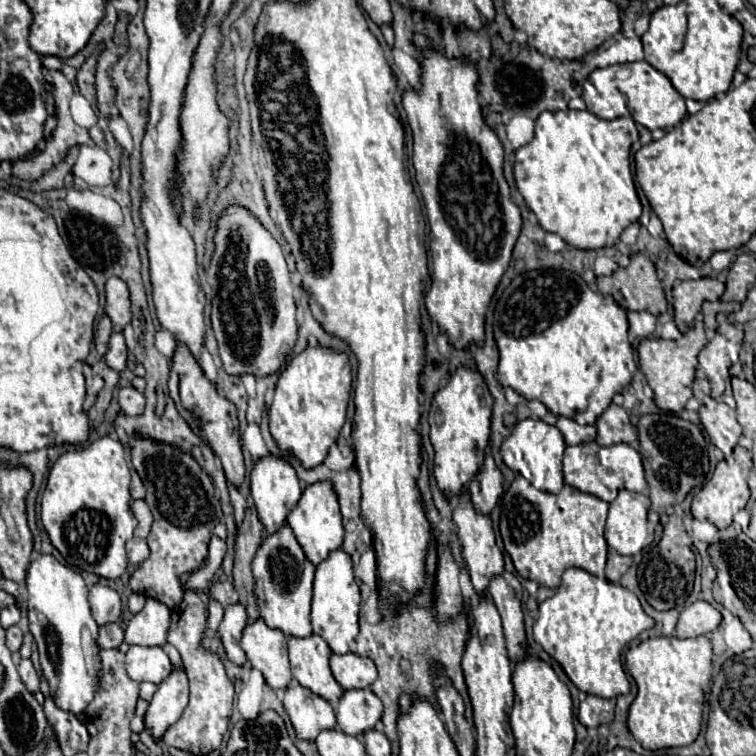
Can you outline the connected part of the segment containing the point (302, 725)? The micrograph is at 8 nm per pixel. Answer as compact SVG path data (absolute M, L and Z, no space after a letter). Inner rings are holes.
M291 683L283 695L285 711L301 739L315 739L319 731L335 727L335 709L327 699L299 687L299 683Z

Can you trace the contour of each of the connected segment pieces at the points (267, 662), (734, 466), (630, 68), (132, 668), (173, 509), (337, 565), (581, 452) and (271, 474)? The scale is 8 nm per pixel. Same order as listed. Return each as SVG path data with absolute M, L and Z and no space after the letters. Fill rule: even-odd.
M263 617L247 623L247 627L243 629L241 647L247 653L247 659L251 661L251 665L263 673L265 681L273 689L285 689L293 681L291 669L289 669L289 659L287 659L287 639L285 639L283 631L267 627L267 623L263 623Z
M709 443L707 449L709 457L718 457L718 459L709 459L710 470L706 475L706 478L709 480L702 486L699 493L693 497L691 513L700 521L707 520L713 525L717 525L719 529L725 529L725 527L731 525L733 515L737 511L741 511L747 505L747 501L749 501L747 477L753 467L752 456L748 450L740 445L734 448L734 459L730 460L723 460L725 459L723 453L711 443ZM714 469L715 473L713 473ZM712 473L713 477L711 477Z
M647 61L617 64L594 70L583 85L583 101L587 109L601 119L631 116L636 123L645 125L647 129L675 127L687 113L685 99L675 91L671 81L663 73L653 69Z
M131 645L125 657L125 669L127 675L137 681L151 681L155 685L163 683L167 675L171 675L173 667L167 657L167 653L161 647L139 647Z
M131 435L129 459L147 489L145 503L153 513L153 527L147 537L151 555L133 571L129 585L135 593L157 599L173 609L183 599L179 575L199 569L207 557L211 531L217 525L217 499L213 495L213 485L191 453L171 447L169 443L159 443L151 437Z
M343 549L331 551L323 563L317 565L315 583L313 583L313 603L311 603L311 623L313 633L321 635L333 653L347 653L349 643L359 633L359 603L361 603L361 591L353 575L353 563L351 557Z
M591 441L567 447L563 455L563 477L567 485L583 493L591 493L607 503L611 503L621 489L635 493L643 493L647 489L641 455L627 443L615 443L611 447L603 447Z
M265 455L261 459L255 461L253 471L251 471L251 493L253 493L253 501L259 513L261 523L265 525L265 531L277 531L283 521L287 519L289 511L295 507L295 503L301 497L301 485L297 479L297 473L293 469L293 465L279 455Z

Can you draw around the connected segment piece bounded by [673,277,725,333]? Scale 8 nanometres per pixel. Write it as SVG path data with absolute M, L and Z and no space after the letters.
M703 277L697 281L677 281L673 285L675 325L681 333L689 331L695 315L701 311L703 301L717 301L725 291L725 285L717 279Z

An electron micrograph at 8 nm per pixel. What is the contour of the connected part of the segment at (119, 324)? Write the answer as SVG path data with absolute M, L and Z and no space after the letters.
M111 277L105 283L105 301L105 313L113 321L113 331L123 331L131 321L131 305L127 285L119 277Z

